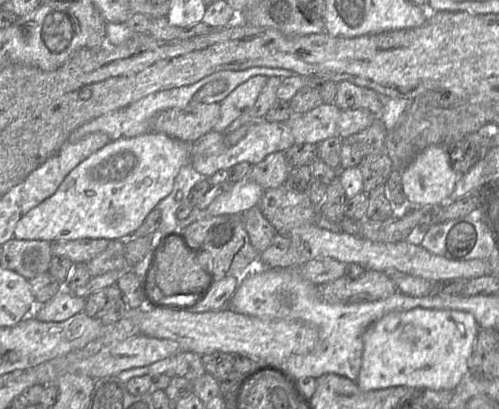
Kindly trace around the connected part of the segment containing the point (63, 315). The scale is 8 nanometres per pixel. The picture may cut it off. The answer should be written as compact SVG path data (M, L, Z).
M63 289L52 299L37 305L30 314L41 322L63 322L81 313L85 308L85 299L76 297L72 292Z

